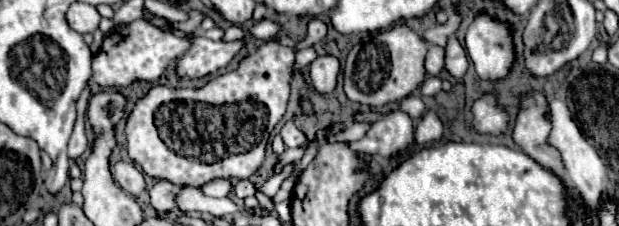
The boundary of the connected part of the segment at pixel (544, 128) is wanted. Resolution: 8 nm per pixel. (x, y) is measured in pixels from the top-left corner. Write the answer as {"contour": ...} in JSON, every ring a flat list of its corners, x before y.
{"contour":[[542,93,526,95,516,117,512,137,526,155,530,155,542,167,554,171,560,179,566,179,566,169,562,165,560,153,554,147,550,149,550,145,546,143,546,137,550,133,550,123,544,119,546,111,548,103]]}

